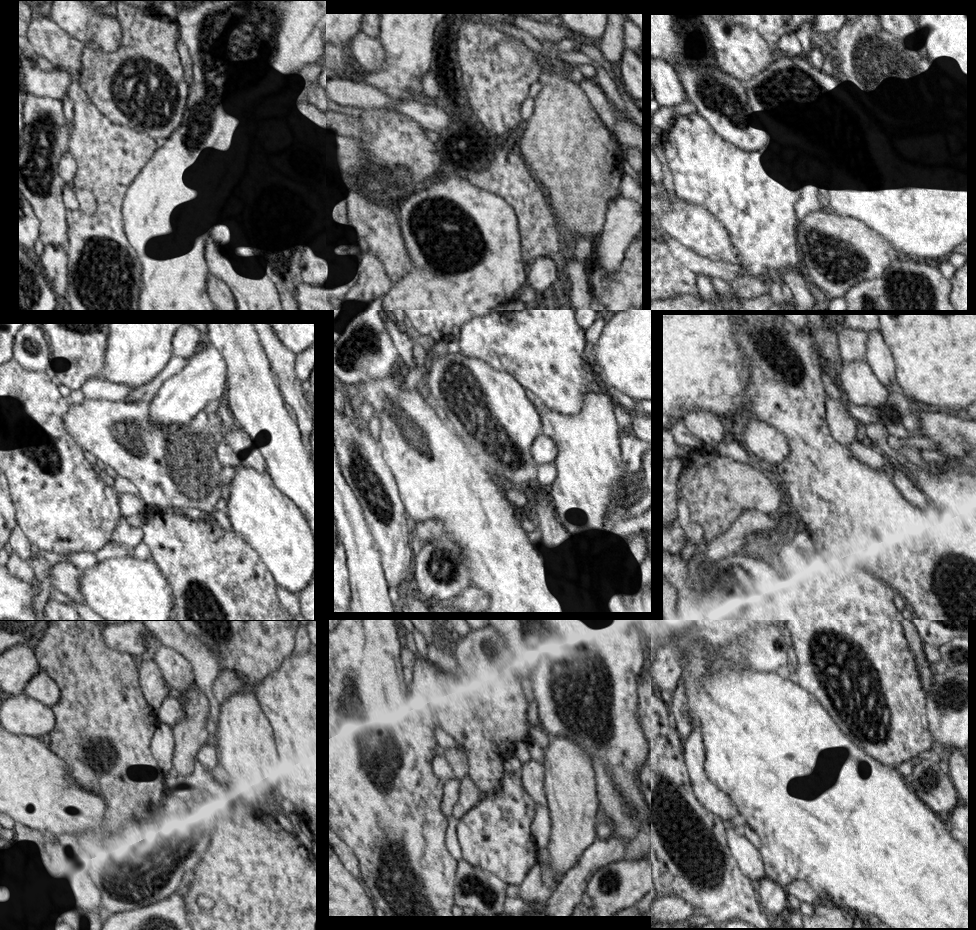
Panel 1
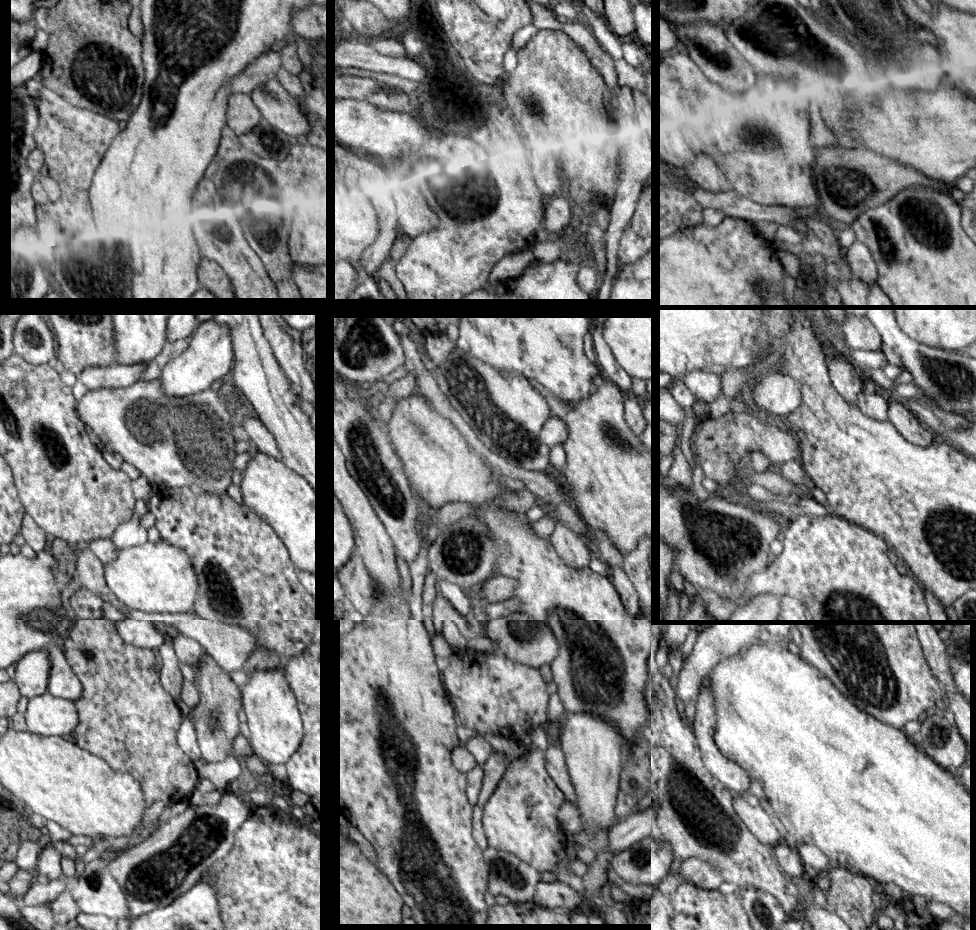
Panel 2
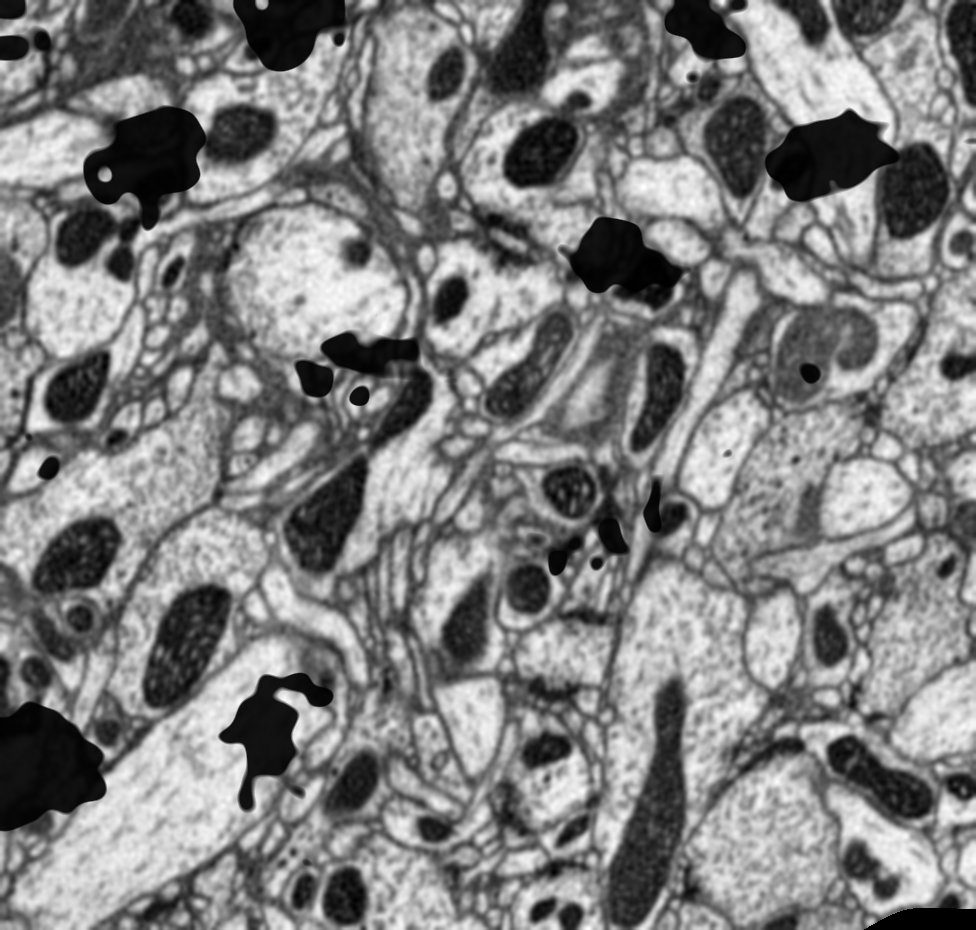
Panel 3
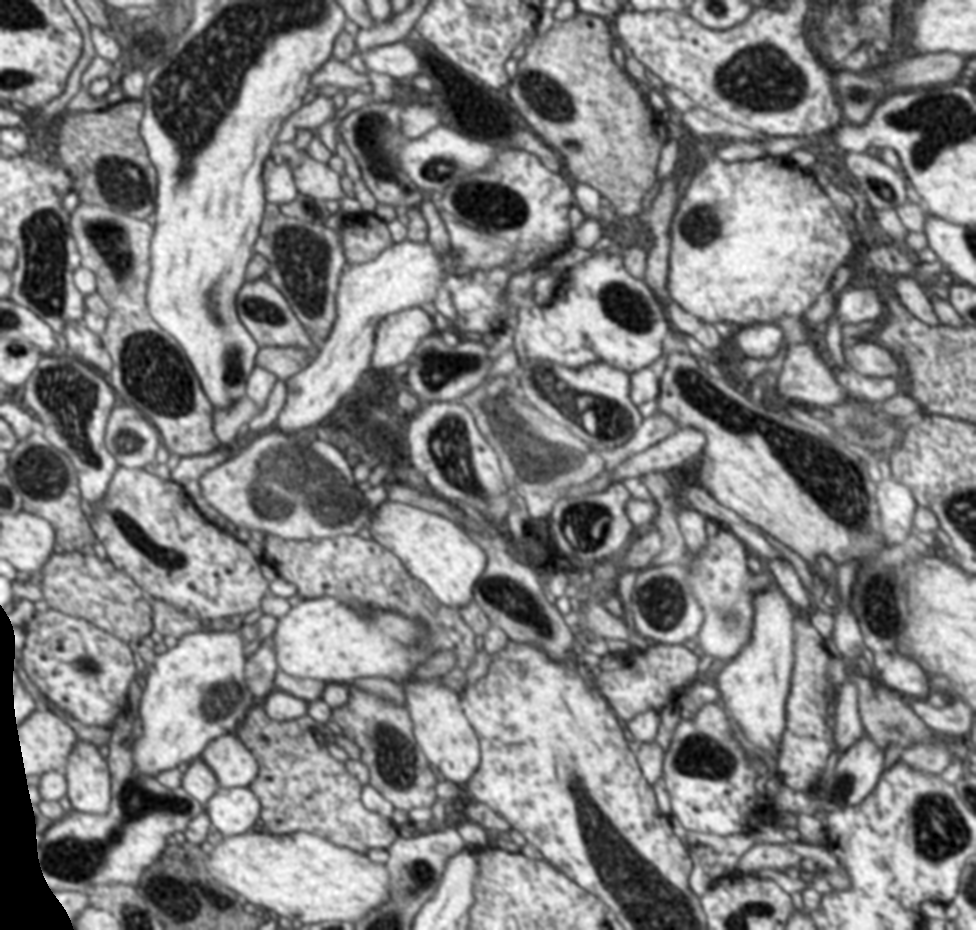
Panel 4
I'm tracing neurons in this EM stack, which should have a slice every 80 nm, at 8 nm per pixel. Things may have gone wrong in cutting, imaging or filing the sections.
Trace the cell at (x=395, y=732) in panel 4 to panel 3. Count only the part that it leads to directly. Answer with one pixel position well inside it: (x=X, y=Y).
(x=829, y=639)

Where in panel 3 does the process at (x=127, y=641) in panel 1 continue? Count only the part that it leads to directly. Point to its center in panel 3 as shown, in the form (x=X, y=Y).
(x=906, y=548)

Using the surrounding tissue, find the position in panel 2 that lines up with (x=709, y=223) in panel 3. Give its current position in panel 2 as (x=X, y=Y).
(x=308, y=277)

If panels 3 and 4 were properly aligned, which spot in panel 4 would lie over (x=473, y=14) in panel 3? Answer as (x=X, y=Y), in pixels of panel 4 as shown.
(x=496, y=50)

